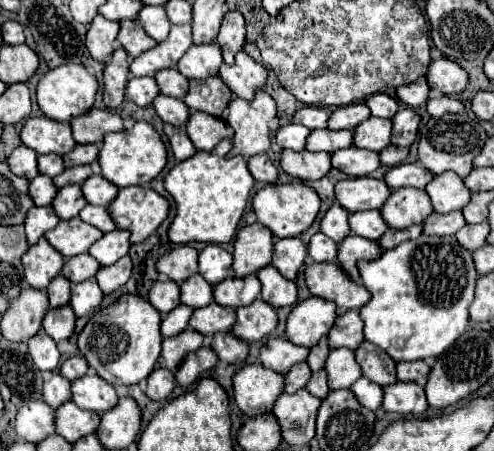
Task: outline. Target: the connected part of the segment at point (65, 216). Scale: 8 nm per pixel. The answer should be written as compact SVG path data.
M64 186L58 190L56 198L52 200L52 208L62 220L70 220L70 218L78 216L78 212L84 206L86 206L86 200L82 196L80 186Z

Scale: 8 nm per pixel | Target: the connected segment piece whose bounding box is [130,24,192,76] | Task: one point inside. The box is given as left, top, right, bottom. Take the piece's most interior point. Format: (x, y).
(165, 54)

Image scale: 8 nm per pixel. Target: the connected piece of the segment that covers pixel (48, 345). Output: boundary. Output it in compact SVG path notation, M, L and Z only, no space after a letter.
M40 330L36 336L28 340L28 350L30 350L34 364L40 370L54 370L58 366L60 354L58 354L56 342L44 330Z

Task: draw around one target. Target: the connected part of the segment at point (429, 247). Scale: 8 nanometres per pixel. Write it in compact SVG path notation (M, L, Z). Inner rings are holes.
M422 234L416 240L408 240L392 250L382 252L382 256L372 262L360 260L358 270L366 290L372 294L370 302L360 308L360 316L364 320L364 338L386 350L394 362L440 356L466 330L468 306L474 300L474 284L478 272L474 268L470 252L464 250L454 236Z

